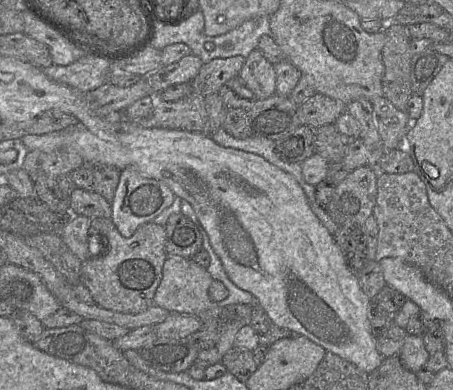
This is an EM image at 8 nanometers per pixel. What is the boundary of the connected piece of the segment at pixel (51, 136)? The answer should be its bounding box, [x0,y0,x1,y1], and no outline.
[21,119,384,374]

